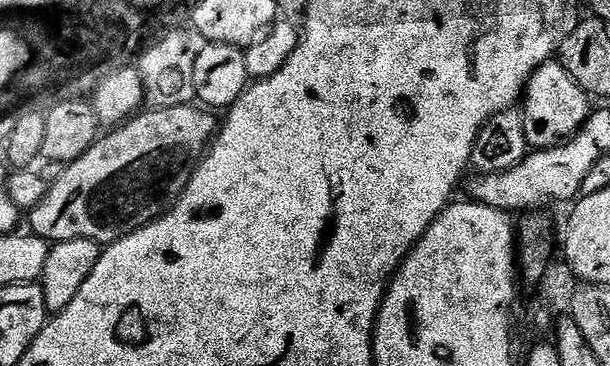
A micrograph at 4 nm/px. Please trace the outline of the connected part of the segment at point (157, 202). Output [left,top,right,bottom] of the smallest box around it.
[28,105,216,245]

